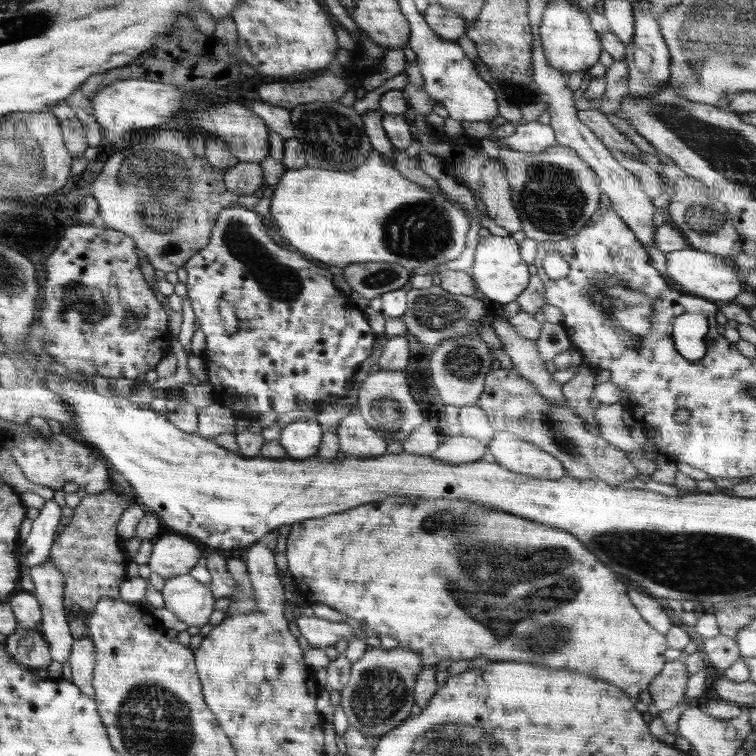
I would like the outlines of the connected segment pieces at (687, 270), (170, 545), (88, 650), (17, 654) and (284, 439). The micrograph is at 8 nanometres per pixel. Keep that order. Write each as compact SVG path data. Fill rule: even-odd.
M694 247L667 253L666 256L666 274L684 294L724 303L732 302L738 294L749 289L744 279L739 276L738 267L732 258L696 250Z
M178 533L157 536L153 540L153 545L152 556L150 556L147 565L151 572L155 572L165 579L188 573L198 562L198 559L207 553L203 546Z
M88 636L74 641L69 656L72 682L88 697L95 698L92 684L95 665L95 646Z
M18 626L14 634L7 635L5 649L14 660L31 669L48 668L53 661L49 644L39 629Z
M308 417L287 424L281 430L279 443L292 459L308 459L319 451L322 435L325 433L320 423Z

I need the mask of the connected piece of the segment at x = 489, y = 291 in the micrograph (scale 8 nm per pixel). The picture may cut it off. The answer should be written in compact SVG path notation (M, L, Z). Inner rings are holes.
M492 234L479 239L470 276L476 282L480 292L492 302L495 308L516 301L532 279L528 264L520 255L520 245L510 235L496 236Z

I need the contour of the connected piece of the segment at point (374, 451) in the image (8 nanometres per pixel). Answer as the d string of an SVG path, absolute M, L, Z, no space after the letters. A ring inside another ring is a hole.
M356 404L339 422L340 451L346 457L363 459L386 454L387 442L365 421Z

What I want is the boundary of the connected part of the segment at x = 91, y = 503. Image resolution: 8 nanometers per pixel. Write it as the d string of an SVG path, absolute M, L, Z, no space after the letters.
M114 488L106 489L100 494L86 495L81 498L79 505L73 510L73 516L70 522L64 527L49 553L49 559L55 562L55 565L62 571L64 579L63 601L66 610L74 604L81 608L81 615L91 612L96 603L102 598L113 598L118 600L120 596L120 585L129 578L127 573L127 564L130 562L124 550L124 539L117 531L118 521L126 510L133 503L133 498L126 497L118 493Z

